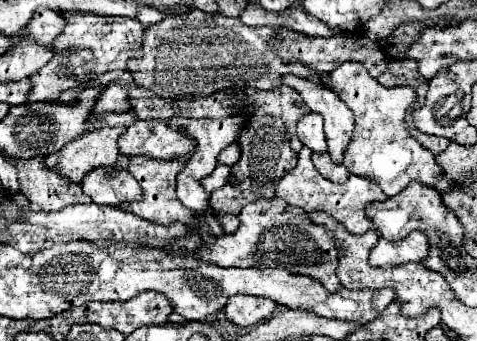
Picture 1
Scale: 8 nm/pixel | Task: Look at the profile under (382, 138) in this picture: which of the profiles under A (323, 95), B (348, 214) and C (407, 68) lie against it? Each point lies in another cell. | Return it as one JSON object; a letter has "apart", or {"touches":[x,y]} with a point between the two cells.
{"A":{"touches":[353,116]},"B":{"touches":[373,182]},"C":{"touches":[397,86]}}

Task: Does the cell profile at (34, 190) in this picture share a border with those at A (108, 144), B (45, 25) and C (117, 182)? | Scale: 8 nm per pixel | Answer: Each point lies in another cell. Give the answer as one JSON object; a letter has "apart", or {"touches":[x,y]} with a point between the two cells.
{"A":{"touches":[66,178]},"B":"apart","C":{"touches":[85,193]}}

